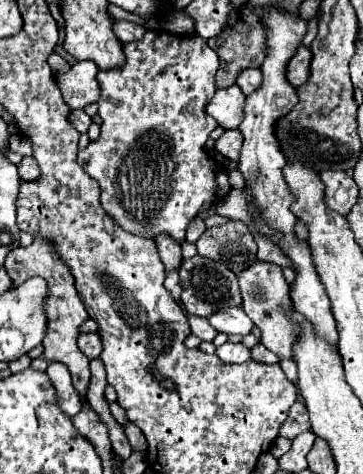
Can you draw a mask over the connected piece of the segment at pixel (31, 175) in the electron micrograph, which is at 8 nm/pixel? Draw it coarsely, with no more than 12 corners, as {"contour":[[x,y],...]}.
{"contour":[[24,157],[18,171],[24,181],[40,177],[34,157]]}

